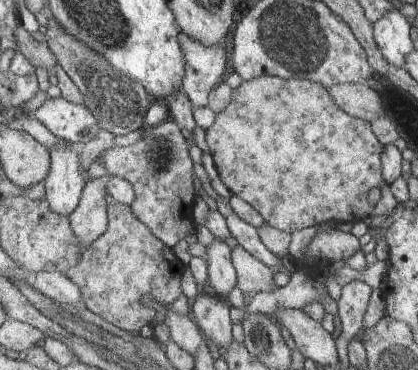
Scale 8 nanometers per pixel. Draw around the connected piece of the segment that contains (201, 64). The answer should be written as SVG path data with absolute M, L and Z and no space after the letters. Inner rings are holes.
M183 31L179 41L186 67L182 90L192 100L194 108L208 106L210 92L223 82L224 74L228 74L228 54L224 43L204 46Z

